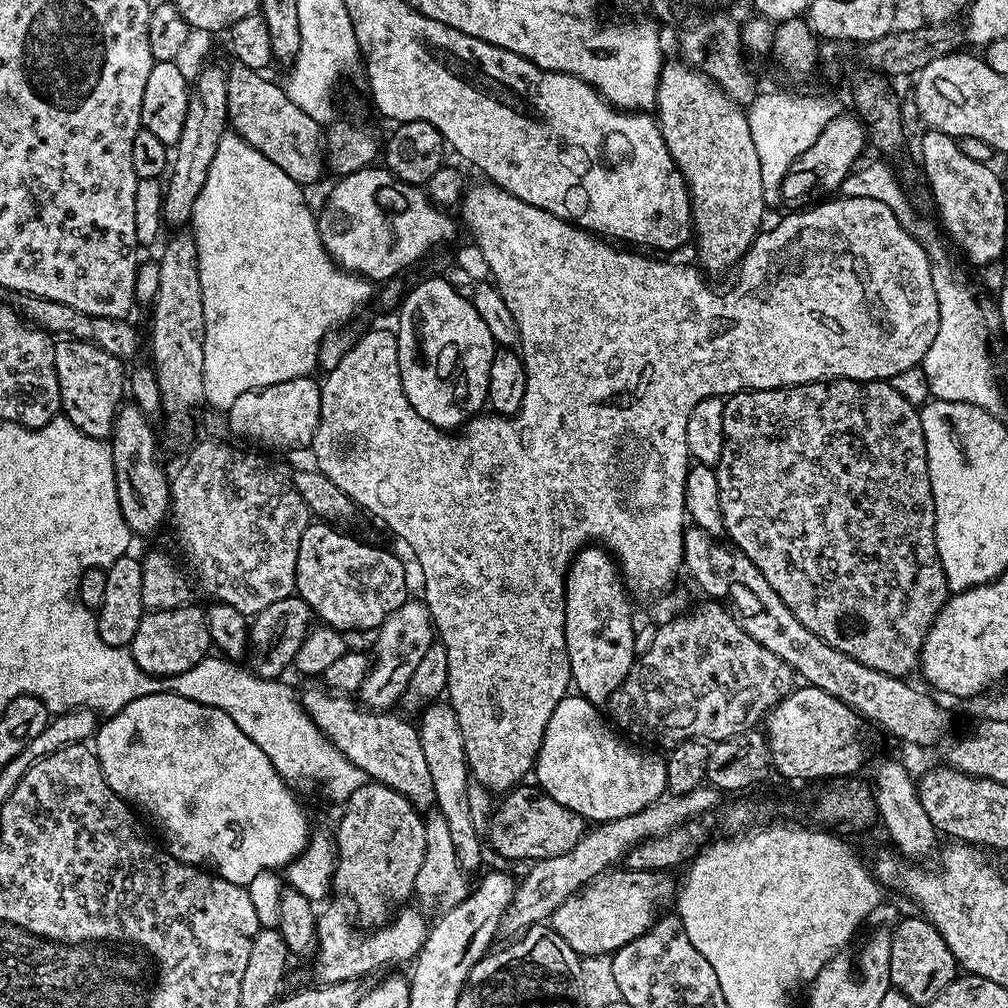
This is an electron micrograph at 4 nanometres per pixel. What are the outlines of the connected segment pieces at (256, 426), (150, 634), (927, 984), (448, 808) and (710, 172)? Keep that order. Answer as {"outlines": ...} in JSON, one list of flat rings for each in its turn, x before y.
{"outlines":[[[299,376,289,382,247,391,226,410,226,424,242,438,274,450,307,449,316,433,321,414,321,392,315,377]],[[183,606,145,611,142,622,138,622,138,634,134,634,130,651,134,662,138,662,146,674,167,678,190,670,190,666,209,655,212,647,205,609]],[[915,915,906,917,896,929,891,929,890,985,895,991,906,994,917,1006,927,1006,956,979,958,965,936,927,923,915]],[[439,700,428,705,421,711,418,720,420,741,423,754,426,757,426,766,429,767,431,781,434,782,435,807,446,818,450,828,450,838,453,839,455,853,458,854,460,868,465,873,479,868,482,862,482,838,472,824,470,815,467,784,470,781,468,759,465,756,465,742,462,741,461,727,457,715,447,701]],[[683,59,665,63,660,72,654,119,670,150,670,156,678,166,692,199,692,227,694,245,700,255,699,267,705,273,735,269,762,230,766,205,762,190,762,170,754,138,750,138,750,122,747,111,720,89,705,72,692,67]]]}

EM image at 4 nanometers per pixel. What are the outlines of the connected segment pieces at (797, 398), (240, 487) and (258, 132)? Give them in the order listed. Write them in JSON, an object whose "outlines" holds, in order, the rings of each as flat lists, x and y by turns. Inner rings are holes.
{"outlines":[[[843,378,822,379,815,380,812,384,795,384,793,388,757,388,747,392,733,392,731,396,724,400,722,430,724,431,722,458,714,467,716,469,716,477,718,478,720,513,724,519,724,531,727,539,731,541,739,551,744,552,746,558,750,558,750,562,754,562,754,566,758,566,762,578,766,578,766,582,770,582,770,586,774,586,778,598,782,598,782,602,786,602,786,606,790,606,794,618,798,618,798,622,802,622,802,626,806,626,806,630,818,634,818,638,822,638,822,642,834,646,834,650,842,650,842,654,846,654,850,658,862,662,862,666,870,666,882,674,890,674,891,676,904,678,909,675,907,672,915,673,920,662,920,651,924,645,928,627,936,621,936,615,940,613,942,606,948,601,950,595,948,583,946,582,946,574,942,570,942,562,938,558,934,494,930,486,930,470,928,469,928,459,926,458,926,438,922,434,922,422,920,421,920,413,917,405,908,402,887,380,862,381,845,380]],[[204,440,189,452,182,468,171,479,170,518,178,546,208,598,234,606,243,616,251,618,271,603,295,593,298,547,312,515,293,485,289,469,220,440]],[[233,63,228,72,228,119,230,128,254,150,258,150,278,170,290,174,294,182,309,186,326,172,326,148,322,143,322,126,302,106,290,102,287,91,267,80,257,69]]]}

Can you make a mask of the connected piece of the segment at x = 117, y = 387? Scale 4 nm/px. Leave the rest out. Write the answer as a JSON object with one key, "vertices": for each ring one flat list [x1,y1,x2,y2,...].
{"vertices":[[60,338,56,340,54,366,58,370,60,407,67,423,86,434,89,440,107,441,112,435,116,414,125,399,125,365,114,358,114,354,106,354,106,350,98,350,98,346,90,342]]}

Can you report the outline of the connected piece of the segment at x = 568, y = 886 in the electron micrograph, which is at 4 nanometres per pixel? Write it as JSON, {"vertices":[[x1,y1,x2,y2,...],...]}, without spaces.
{"vertices":[[703,784,690,793,665,795,646,809,624,818,597,823,587,829,578,844,566,854,555,858,535,861,526,876,519,881,514,898,507,907,497,935,504,940,512,940,527,928,549,921,555,910,579,892,582,887,601,876,619,859,625,859,630,849,650,837,664,835,690,819,704,816,704,813,717,809,722,794,719,789]]}

